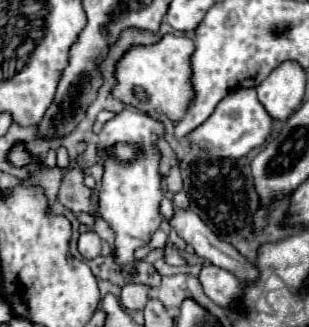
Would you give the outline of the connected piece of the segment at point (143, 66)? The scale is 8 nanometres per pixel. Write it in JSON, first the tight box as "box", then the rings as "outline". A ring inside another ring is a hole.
{"box":[112,34,194,122],"outline":[[[166,34],[156,44],[128,48],[114,68],[116,86],[112,88],[112,96],[146,114],[160,112],[160,114],[168,116],[172,122],[178,122],[184,116],[188,102],[192,100],[192,86],[188,86],[188,74],[190,74],[188,58],[192,56],[192,46],[194,46],[194,42],[186,36]],[[134,86],[146,88],[146,92],[150,96],[148,102],[140,102],[134,98],[134,94],[132,94]]]}

